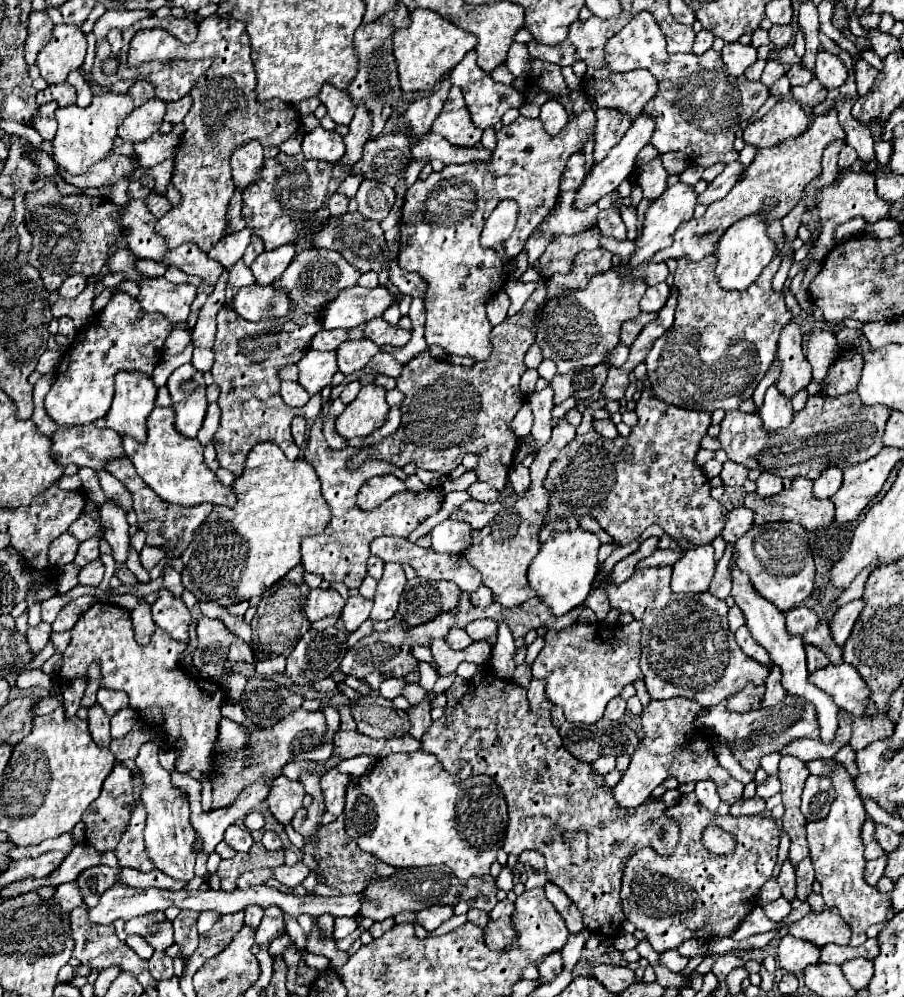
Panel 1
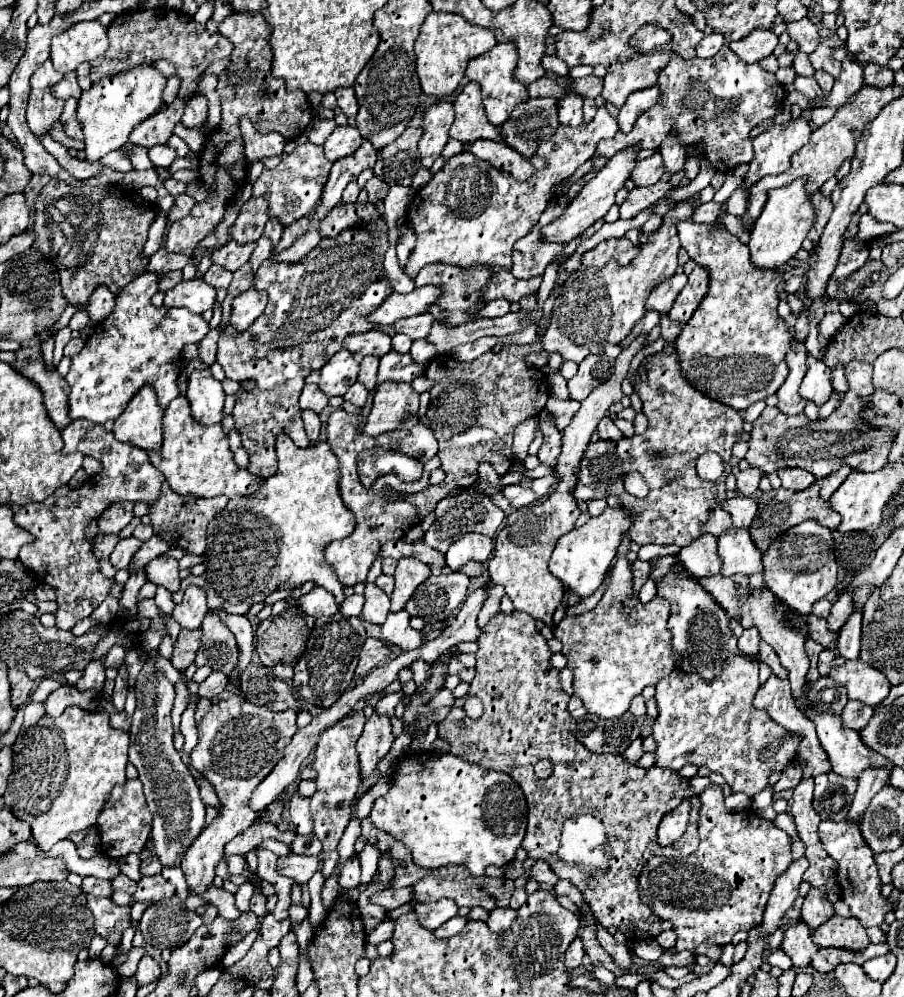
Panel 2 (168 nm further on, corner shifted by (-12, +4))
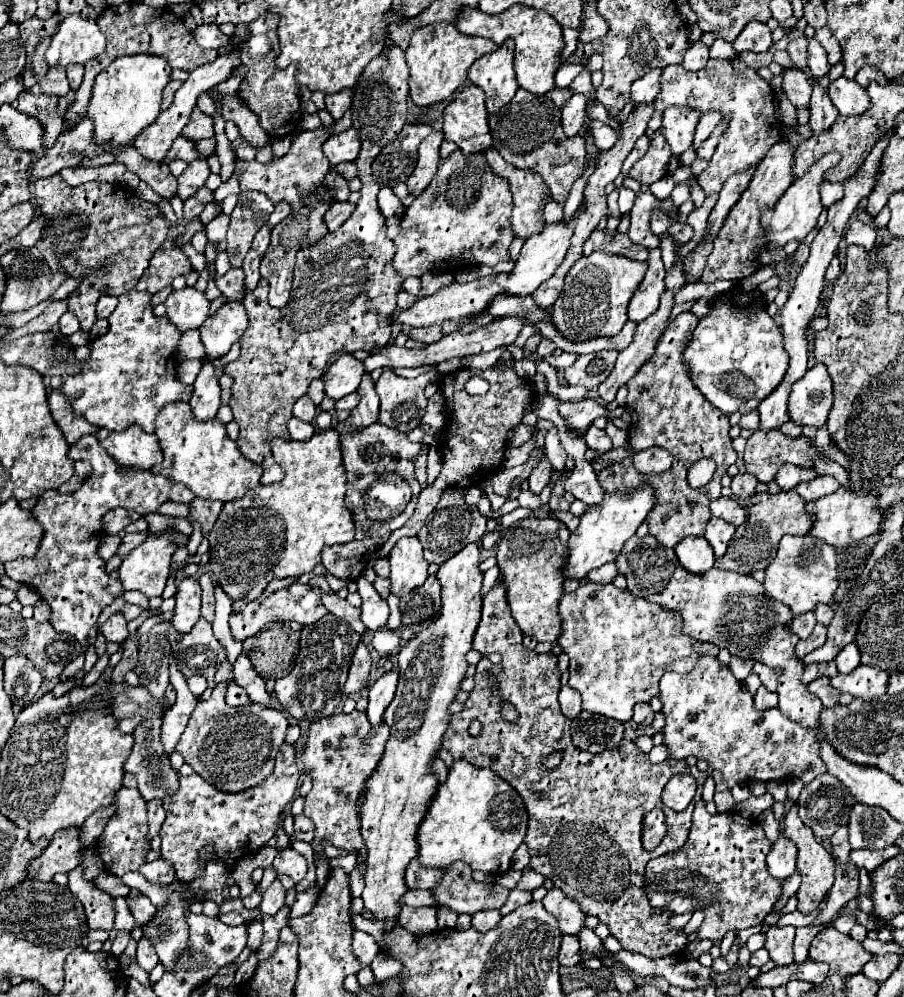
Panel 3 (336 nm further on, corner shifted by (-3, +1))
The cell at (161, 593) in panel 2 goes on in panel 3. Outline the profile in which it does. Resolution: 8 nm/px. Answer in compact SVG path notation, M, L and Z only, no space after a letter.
M171 657L169 671L171 671L171 685L177 691L177 701L169 711L165 711L165 715L163 715L165 719L163 719L163 725L161 725L161 743L163 743L163 753L167 757L171 757L171 753L175 751L175 745L177 745L181 733L187 727L189 715L193 713L193 709L197 705L197 699L189 691L185 677L179 673L177 665L173 663L173 657Z

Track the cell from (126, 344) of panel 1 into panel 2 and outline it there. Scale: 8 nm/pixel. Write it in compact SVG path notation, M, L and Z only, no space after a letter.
M152 272L134 278L118 296L112 314L92 328L86 346L72 356L66 382L70 384L68 416L86 418L96 424L116 420L128 400L144 384L152 384L160 406L168 406L178 392L180 350L186 344L198 344L208 334L208 322L182 308L156 308L150 298L156 292L158 276Z

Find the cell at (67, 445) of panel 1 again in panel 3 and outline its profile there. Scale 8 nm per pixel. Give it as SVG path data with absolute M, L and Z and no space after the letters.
M83 437L75 449L77 451L73 457L91 461L93 473L85 479L81 489L71 495L49 490L49 493L39 497L33 513L43 525L45 535L37 555L33 559L7 561L3 567L5 575L13 581L31 585L51 605L51 625L57 631L71 633L87 649L97 639L97 619L101 611L117 597L125 597L121 583L107 575L105 561L97 555L103 515L115 507L125 507L147 515L153 513L163 501L191 503L193 493L189 493L185 485L173 483L169 477L155 475L151 471L137 469L137 473L121 473L95 437Z

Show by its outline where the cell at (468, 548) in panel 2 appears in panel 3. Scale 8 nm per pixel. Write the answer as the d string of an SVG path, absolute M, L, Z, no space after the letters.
M467 545L457 555L453 555L449 561L445 561L439 567L437 579L443 587L441 591L441 615L437 621L433 621L427 629L423 629L417 637L409 639L399 659L399 685L395 699L387 707L383 721L391 729L391 737L387 741L385 753L379 761L379 767L373 771L373 775L365 781L363 787L363 805L361 805L361 837L367 847L367 873L365 873L365 889L361 899L365 901L365 909L371 911L373 919L385 923L385 931L389 933L397 925L397 917L401 911L401 897L407 893L405 885L405 869L407 865L419 855L417 845L417 827L425 819L425 813L429 809L429 803L433 801L433 795L437 793L439 781L431 771L431 761L437 757L441 749L443 733L447 731L447 725L451 721L451 713L447 711L449 705L455 701L461 683L465 679L465 671L469 667L465 655L471 649L473 635L477 631L477 625L481 621L481 587L483 587L483 571L479 569L479 545Z

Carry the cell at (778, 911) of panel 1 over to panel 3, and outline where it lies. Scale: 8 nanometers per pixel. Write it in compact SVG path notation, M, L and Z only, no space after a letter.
M779 821L779 839L771 845L771 851L767 855L767 865L769 873L781 881L785 881L793 871L795 871L795 861L797 861L797 847L793 845L791 839L783 835L783 821Z

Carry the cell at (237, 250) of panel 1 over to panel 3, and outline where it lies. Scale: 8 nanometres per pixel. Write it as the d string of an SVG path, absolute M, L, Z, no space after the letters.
M229 269L219 277L219 291L229 299L241 303L245 299L245 275L241 269Z

